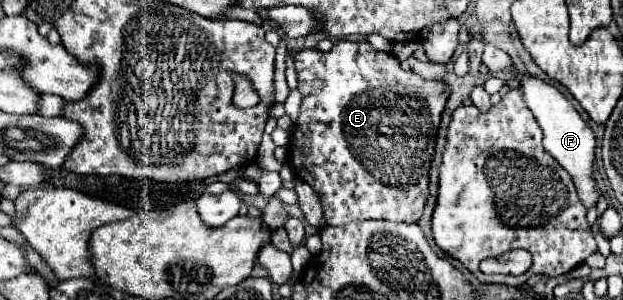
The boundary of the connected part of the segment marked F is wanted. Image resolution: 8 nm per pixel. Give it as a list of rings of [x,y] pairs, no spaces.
[[[534,76],[518,78],[518,82],[520,82],[520,90],[524,94],[526,106],[532,110],[532,114],[536,116],[536,120],[544,132],[544,138],[542,138],[544,150],[548,150],[548,154],[552,154],[556,158],[556,162],[564,170],[568,170],[586,210],[594,208],[602,196],[602,192],[596,184],[596,176],[594,176],[594,148],[596,148],[594,132],[586,126],[586,122],[580,118],[580,114],[574,110],[574,106],[562,96],[562,92],[558,88],[554,88],[550,82],[542,80],[542,78],[534,78]]]

